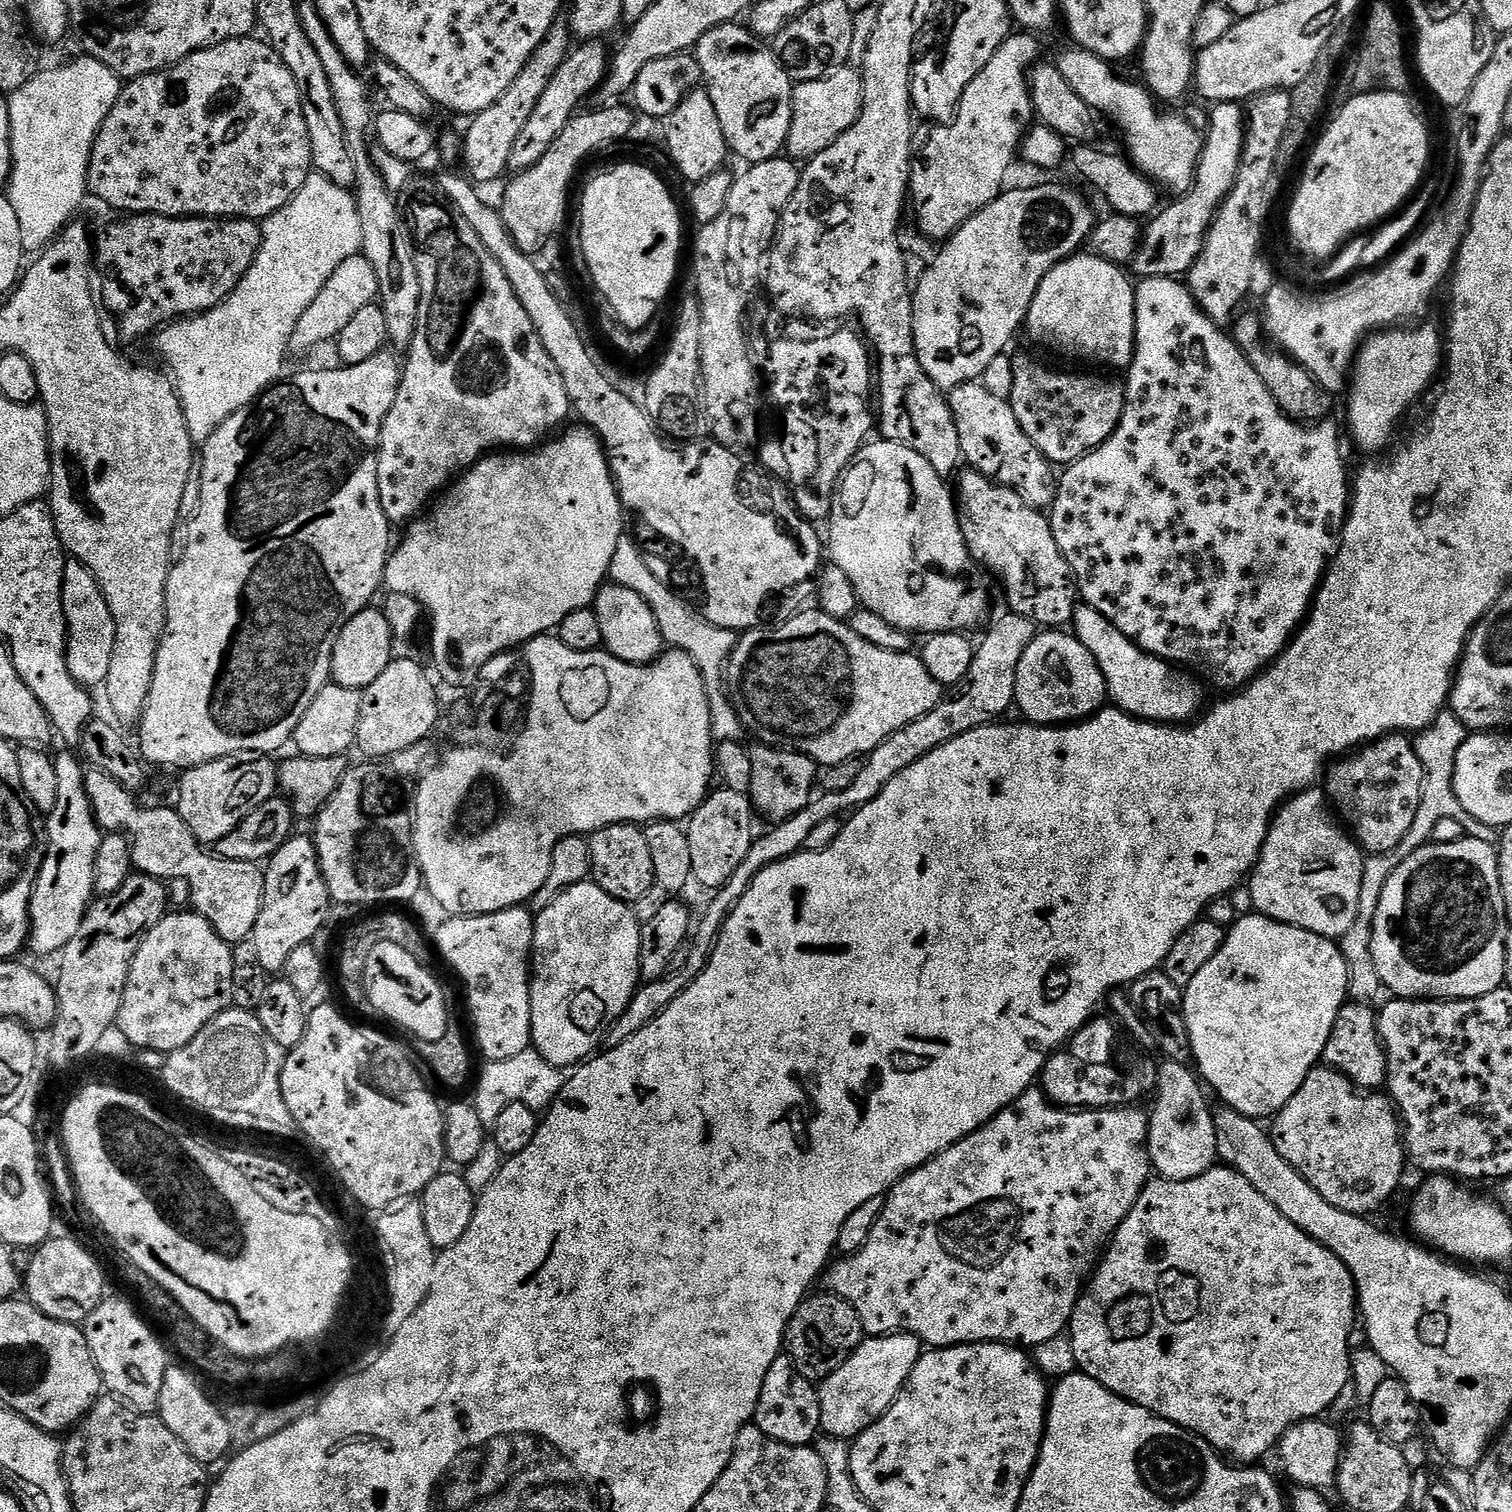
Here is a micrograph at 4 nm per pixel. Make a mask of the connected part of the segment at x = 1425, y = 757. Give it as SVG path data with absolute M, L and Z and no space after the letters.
M1445 710L1434 718L1434 722L1428 728L1424 728L1415 737L1416 753L1424 767L1424 798L1420 801L1420 816L1422 817L1422 828L1430 834L1442 818L1454 818L1464 831L1469 841L1495 845L1498 840L1498 832L1495 827L1484 825L1477 818L1472 817L1463 809L1456 797L1456 791L1452 788L1452 775L1458 758L1458 752L1468 740L1470 729L1467 728L1451 710Z

